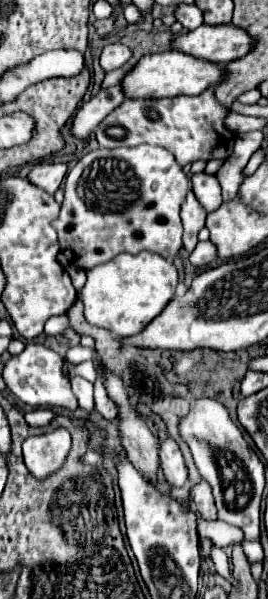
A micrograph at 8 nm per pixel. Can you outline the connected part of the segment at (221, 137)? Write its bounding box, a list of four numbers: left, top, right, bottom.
[96,88,236,168]

